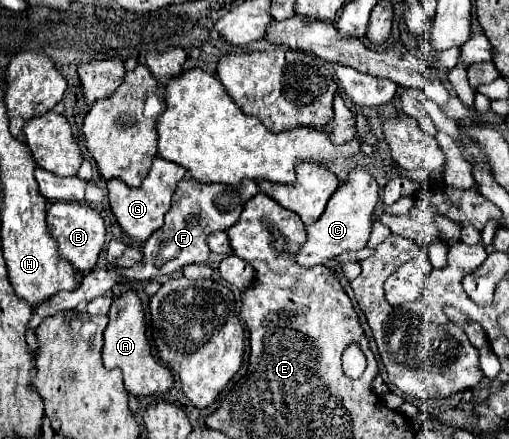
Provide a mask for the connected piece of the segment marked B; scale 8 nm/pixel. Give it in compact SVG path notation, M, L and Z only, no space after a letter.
M57 201L47 211L47 223L49 223L49 233L57 241L59 257L65 259L67 263L71 263L75 271L81 271L81 273L91 271L95 267L95 261L105 243L105 223L103 223L101 215L79 203Z

